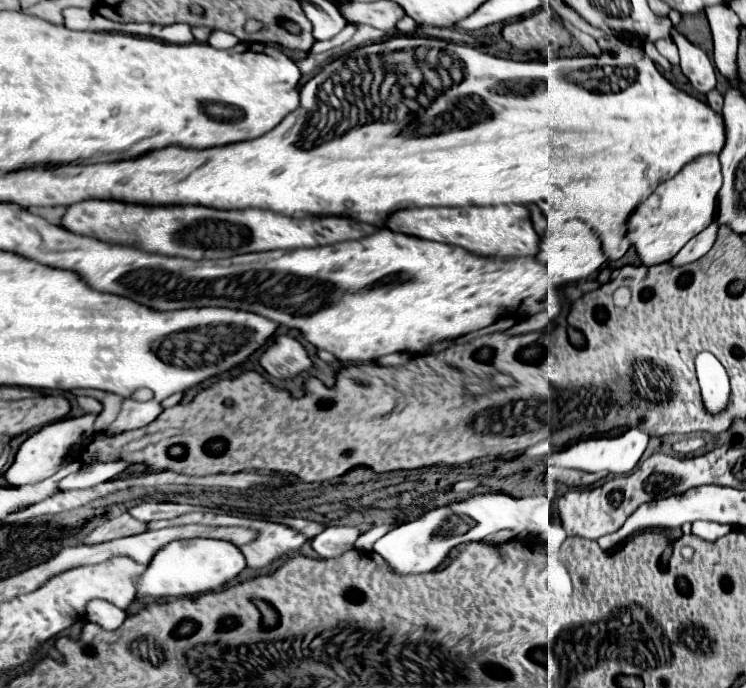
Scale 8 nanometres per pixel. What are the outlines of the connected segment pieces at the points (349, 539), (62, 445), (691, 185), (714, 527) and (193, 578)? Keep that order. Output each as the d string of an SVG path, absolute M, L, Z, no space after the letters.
M326 527L320 535L312 539L312 549L322 559L338 557L352 549L360 531L356 527Z
M84 413L80 417L68 417L54 423L44 425L40 431L30 435L18 449L12 467L6 471L6 481L14 487L38 483L46 477L52 477L60 467L64 467L72 459L72 445L80 445L84 437L94 433L94 413Z
M718 155L696 157L672 179L660 183L654 193L640 203L628 221L628 237L636 247L644 265L670 261L694 235L706 229L716 215L716 199L722 187L722 171Z
M696 521L692 523L692 535L698 535L700 539L706 541L716 541L730 531L728 525L720 525L720 523L708 523L708 521Z
M186 539L162 547L138 581L138 597L192 597L206 591L218 591L246 567L244 555L230 541L220 539Z

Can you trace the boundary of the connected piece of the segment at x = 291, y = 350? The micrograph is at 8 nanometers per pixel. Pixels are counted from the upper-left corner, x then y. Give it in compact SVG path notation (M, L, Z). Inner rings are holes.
M278 335L272 345L262 353L260 365L276 379L290 379L304 369L312 367L306 349L290 335Z

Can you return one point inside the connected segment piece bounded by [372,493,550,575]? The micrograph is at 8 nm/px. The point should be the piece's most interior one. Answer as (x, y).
(419, 546)

